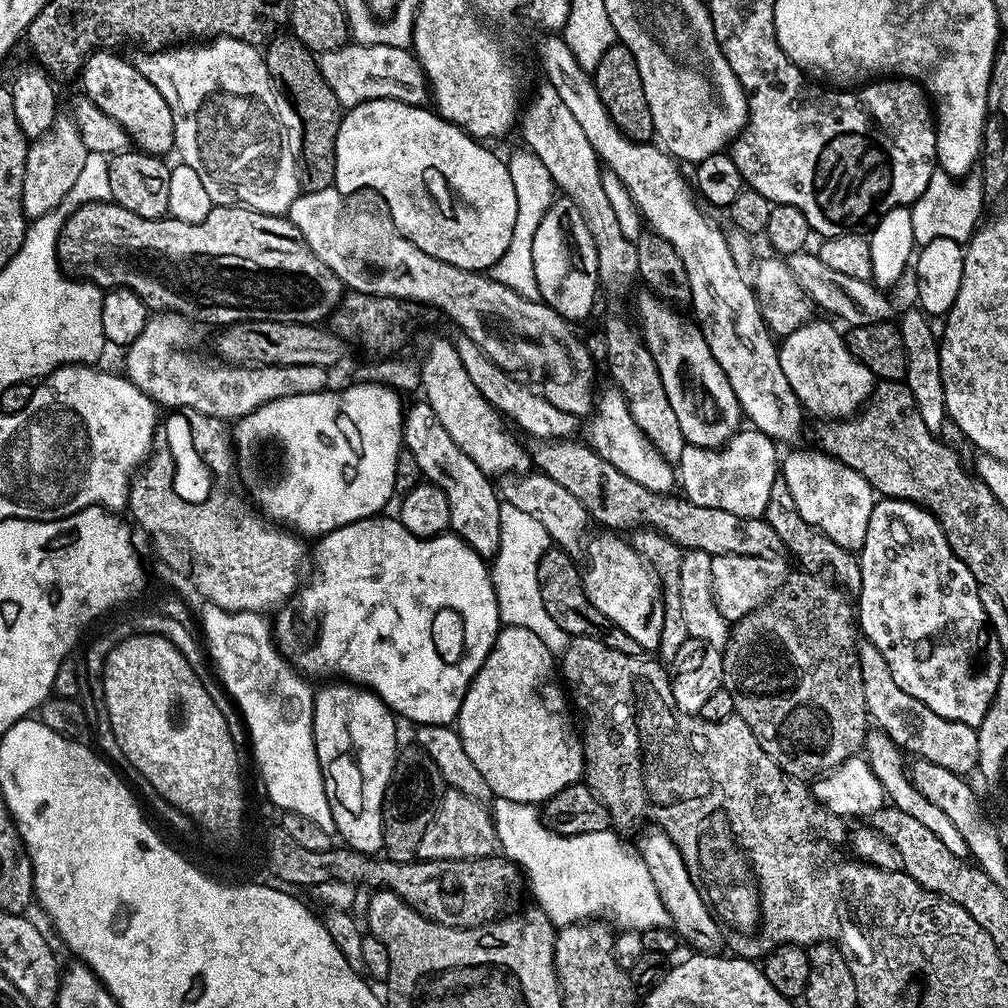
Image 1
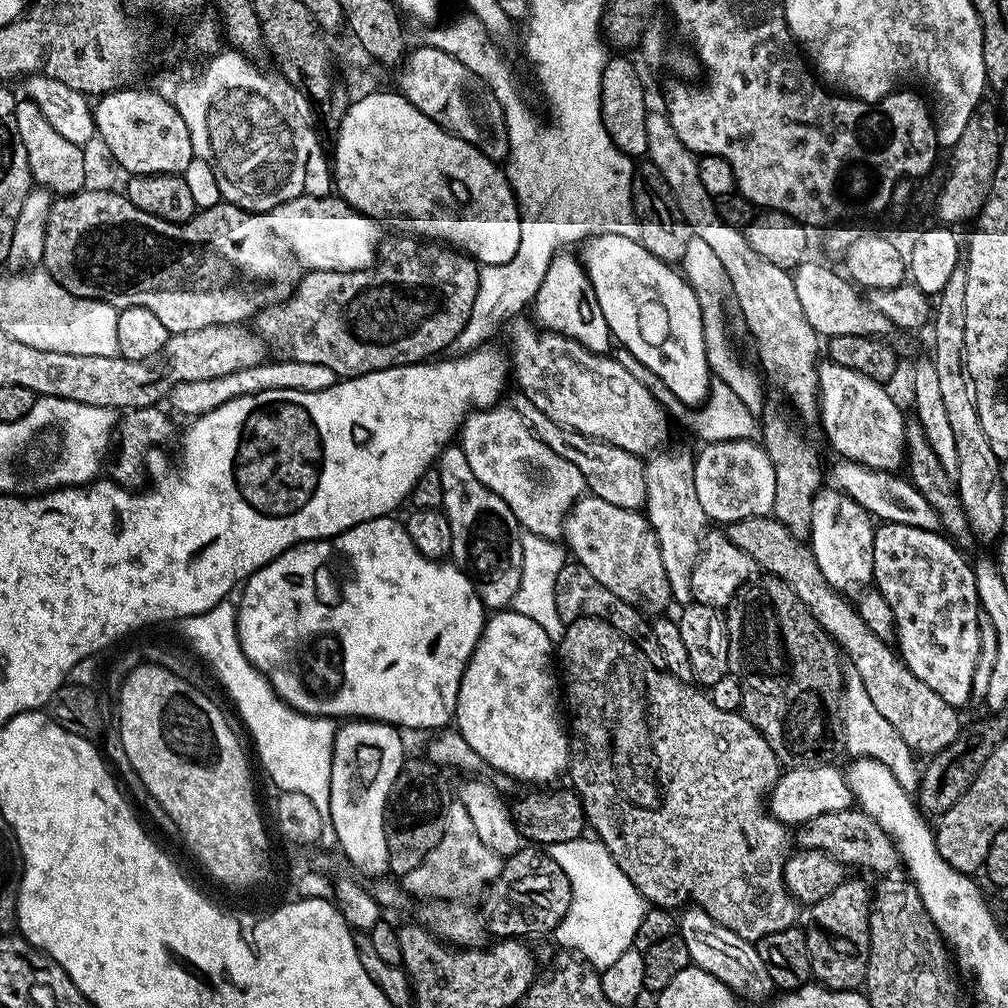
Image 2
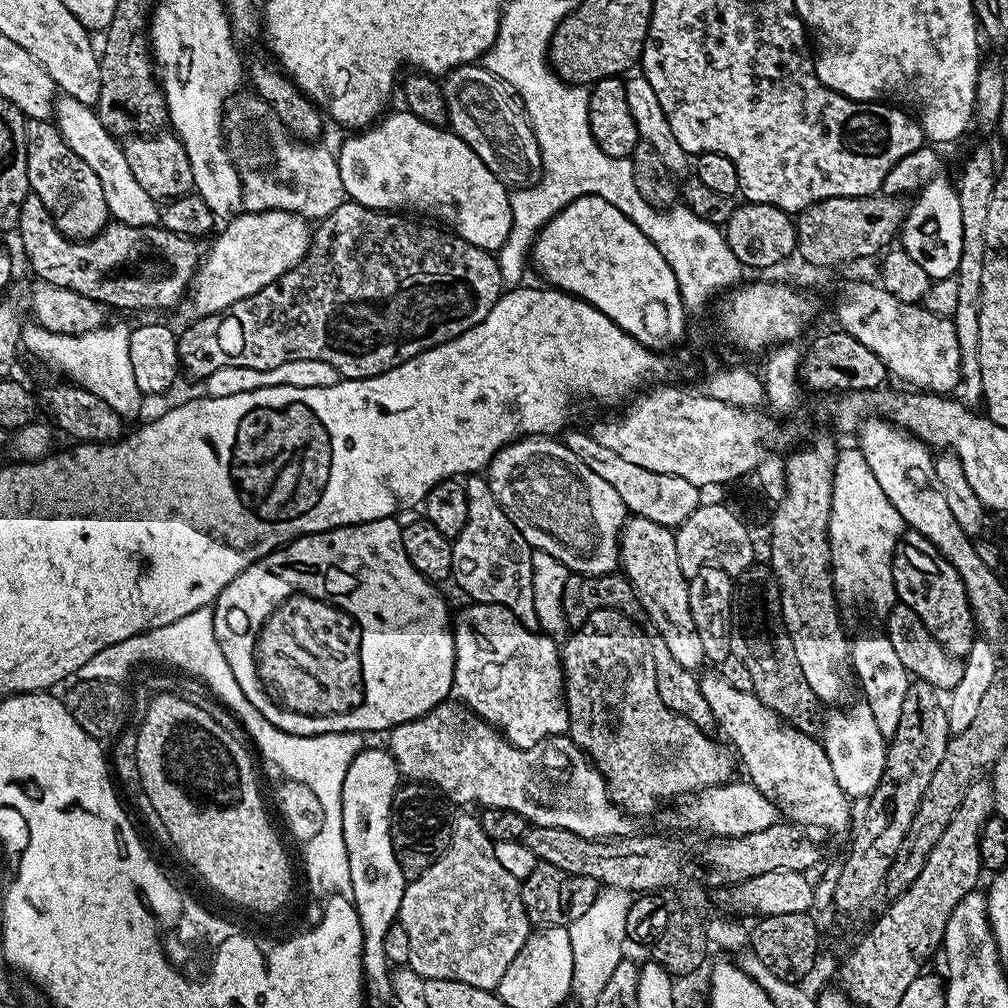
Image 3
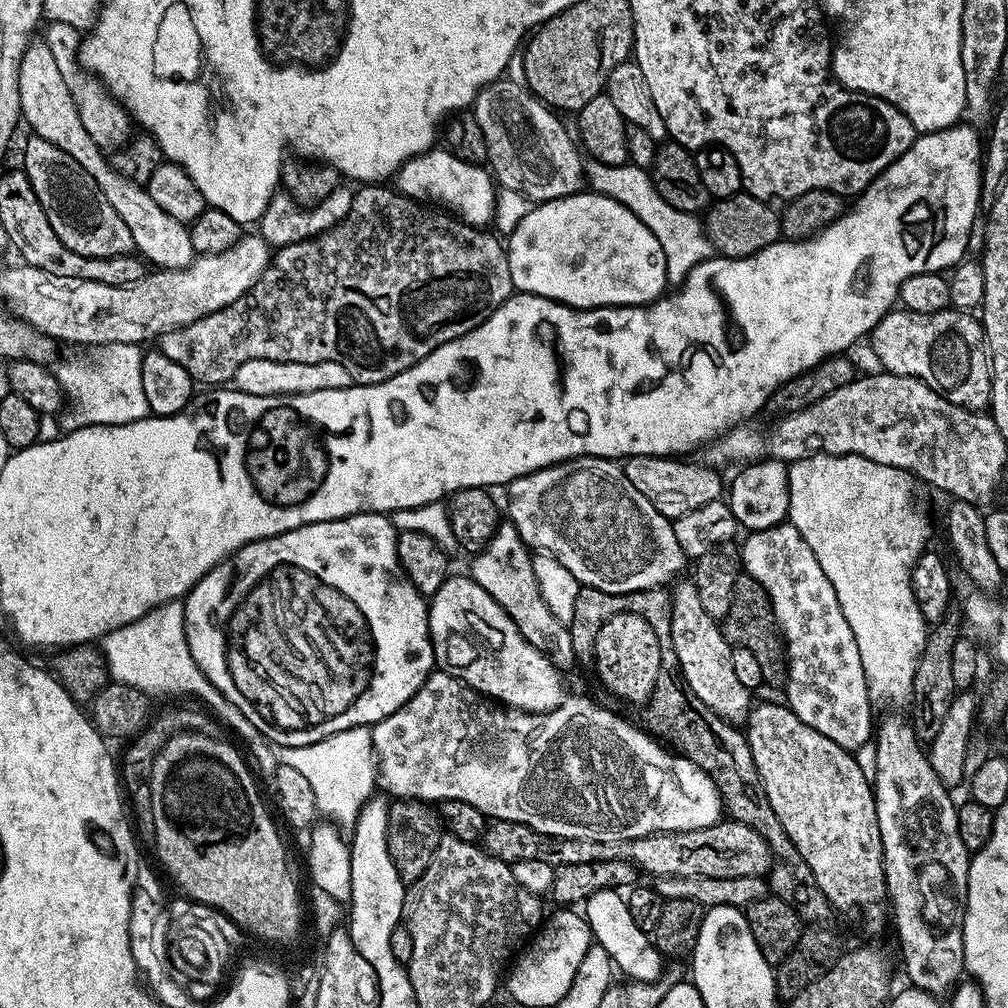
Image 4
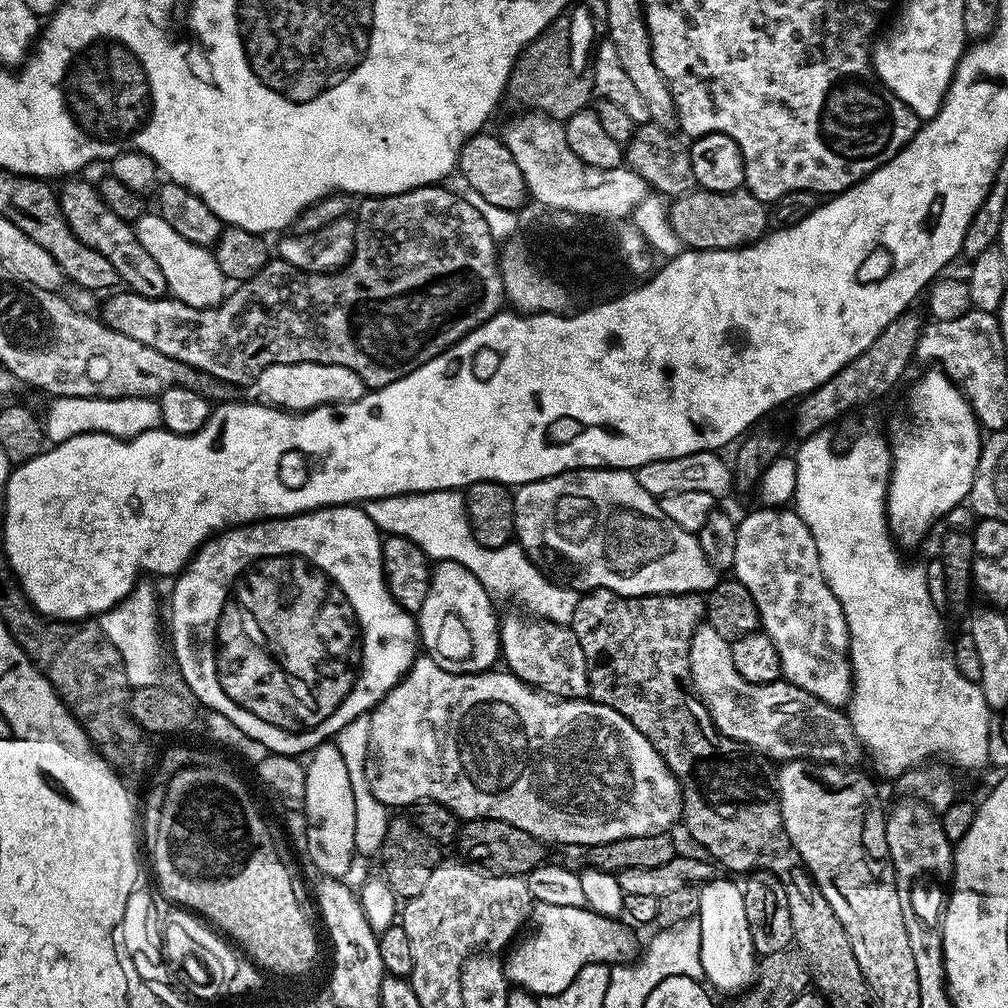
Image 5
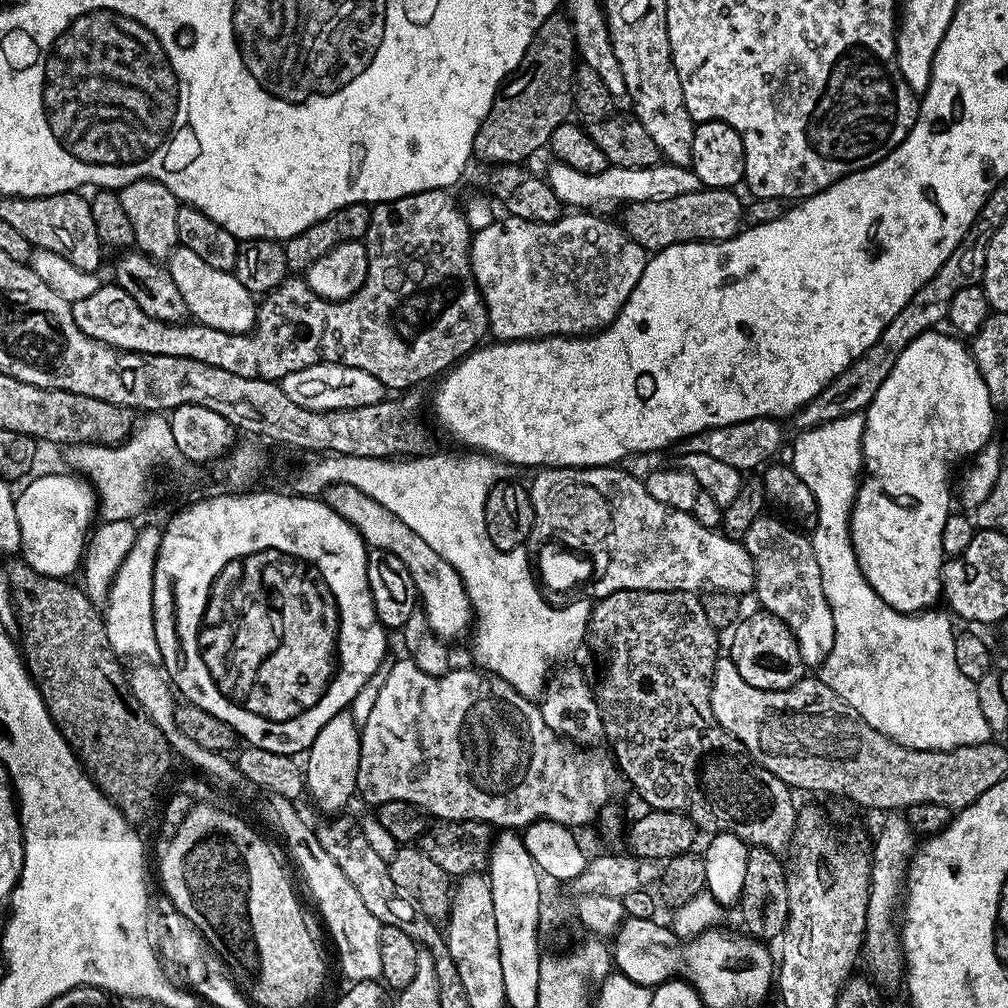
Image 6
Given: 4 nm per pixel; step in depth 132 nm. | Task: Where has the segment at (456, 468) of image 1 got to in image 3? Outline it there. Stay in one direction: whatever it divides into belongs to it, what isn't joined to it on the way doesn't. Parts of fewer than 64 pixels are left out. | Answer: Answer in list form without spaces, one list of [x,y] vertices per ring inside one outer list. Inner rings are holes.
[[[480,474],[467,477],[468,517],[456,539],[452,540],[451,579],[478,604],[497,604],[509,608],[527,628],[536,630],[540,619],[534,610],[534,549],[522,538],[518,526],[502,510],[494,498],[487,479]]]

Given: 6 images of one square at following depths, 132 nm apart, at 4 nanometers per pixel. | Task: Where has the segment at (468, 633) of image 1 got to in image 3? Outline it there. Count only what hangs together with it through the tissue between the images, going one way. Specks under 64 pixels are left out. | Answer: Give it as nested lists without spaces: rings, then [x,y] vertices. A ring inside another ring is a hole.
[[[387,516],[381,520],[371,520],[361,524],[347,524],[341,528],[331,528],[329,532],[311,532],[309,536],[299,536],[296,540],[282,548],[277,548],[268,556],[256,560],[242,574],[238,574],[218,594],[216,603],[211,605],[214,634],[221,652],[234,672],[234,678],[250,700],[250,706],[286,734],[299,736],[317,736],[327,732],[368,732],[387,733],[399,724],[410,722],[419,716],[425,716],[434,706],[449,699],[453,691],[454,678],[454,638],[448,604],[440,597],[435,583],[427,580],[414,566],[410,566],[410,558],[406,558],[406,550],[402,550],[401,523],[399,519]]]

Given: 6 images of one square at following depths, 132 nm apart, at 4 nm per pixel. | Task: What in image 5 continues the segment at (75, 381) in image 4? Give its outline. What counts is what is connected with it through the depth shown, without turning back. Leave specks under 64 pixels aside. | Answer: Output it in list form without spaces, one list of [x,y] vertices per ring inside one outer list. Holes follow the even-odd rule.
[[[58,396],[48,408],[48,420],[43,421],[44,434],[49,445],[61,444],[78,434],[101,432],[121,438],[131,438],[161,427],[159,399],[147,396],[127,396],[103,400],[102,398],[78,398],[77,396]]]

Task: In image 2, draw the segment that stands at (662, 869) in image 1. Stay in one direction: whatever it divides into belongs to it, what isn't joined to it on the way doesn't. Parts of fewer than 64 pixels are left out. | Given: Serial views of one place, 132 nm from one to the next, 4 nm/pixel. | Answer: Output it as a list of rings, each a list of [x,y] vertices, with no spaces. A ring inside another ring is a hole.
[[[692,906],[689,909],[689,912],[679,913],[678,935],[682,942],[686,942],[686,950],[690,950],[693,965],[714,975],[740,998],[749,996],[752,1000],[760,1000],[774,992],[770,974],[766,974],[766,966],[762,966],[762,958],[753,941],[738,938],[734,930],[726,930],[726,926],[714,922],[714,918],[710,918],[710,914],[701,908]]]

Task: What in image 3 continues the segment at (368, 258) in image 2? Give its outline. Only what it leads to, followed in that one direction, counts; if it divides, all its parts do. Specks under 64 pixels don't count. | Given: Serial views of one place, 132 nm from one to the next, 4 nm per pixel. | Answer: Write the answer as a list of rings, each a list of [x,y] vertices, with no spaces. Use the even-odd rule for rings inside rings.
[[[241,211],[225,224],[228,225],[219,229],[220,237],[209,252],[207,249],[192,276],[186,304],[192,307],[191,315],[196,318],[227,312],[234,302],[250,298],[250,294],[258,294],[258,290],[282,278],[308,253],[309,221],[292,212]]]

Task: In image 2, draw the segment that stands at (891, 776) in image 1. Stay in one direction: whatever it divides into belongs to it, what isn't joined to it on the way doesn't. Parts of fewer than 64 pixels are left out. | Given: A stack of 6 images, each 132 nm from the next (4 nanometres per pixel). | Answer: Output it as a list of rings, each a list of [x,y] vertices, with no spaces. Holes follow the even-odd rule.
[[[850,669],[845,671],[844,685],[841,688],[839,700],[839,714],[841,723],[842,746],[844,746],[849,757],[855,759],[869,759],[882,762],[894,774],[894,778],[898,780],[899,785],[909,794],[915,793],[920,786],[921,769],[919,763],[916,764],[912,749],[906,746],[906,742],[902,742],[901,735],[894,730],[890,722],[877,709],[874,702],[870,699],[870,694],[866,691],[866,686],[863,685],[862,678],[858,677],[858,672]]]

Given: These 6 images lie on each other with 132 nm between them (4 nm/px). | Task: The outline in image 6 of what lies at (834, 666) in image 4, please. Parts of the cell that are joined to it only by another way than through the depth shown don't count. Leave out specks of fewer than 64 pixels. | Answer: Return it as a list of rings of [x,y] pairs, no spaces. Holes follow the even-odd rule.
[[[762,514],[750,522],[750,530],[742,537],[744,549],[750,554],[756,571],[754,596],[760,599],[759,607],[763,611],[786,622],[798,642],[805,665],[819,666],[834,646],[834,618],[822,590],[818,558],[814,558],[811,539],[803,531],[768,515]]]

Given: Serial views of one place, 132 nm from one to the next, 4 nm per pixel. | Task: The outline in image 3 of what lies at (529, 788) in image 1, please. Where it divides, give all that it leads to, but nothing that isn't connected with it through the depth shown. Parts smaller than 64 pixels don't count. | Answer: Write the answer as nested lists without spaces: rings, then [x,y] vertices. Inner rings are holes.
[[[475,602],[467,605],[460,613],[455,613],[454,623],[452,624],[452,637],[454,638],[454,678],[452,686],[455,695],[463,703],[467,704],[468,709],[477,712],[485,722],[491,724],[493,728],[499,730],[505,740],[509,740],[516,748],[533,748],[538,742],[542,742],[551,736],[562,736],[568,732],[568,702],[564,698],[564,669],[562,667],[562,652],[558,647],[557,641],[547,634],[527,628],[521,620],[510,611],[497,604],[478,604]]]

